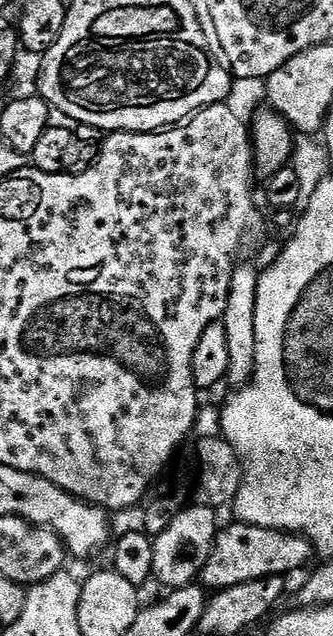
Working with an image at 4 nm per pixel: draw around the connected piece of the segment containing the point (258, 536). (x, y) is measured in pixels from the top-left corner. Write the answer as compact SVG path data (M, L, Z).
M235 521L234 526L219 529L208 564L204 564L200 582L207 591L227 590L236 584L248 584L248 580L290 576L312 555L310 541L301 534L289 534L287 530L260 528L247 522Z

